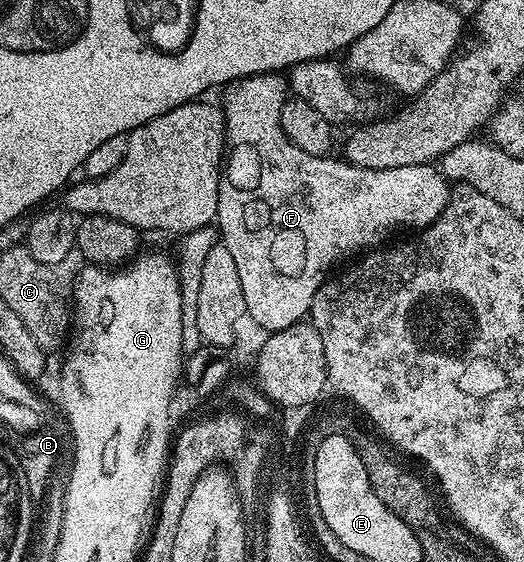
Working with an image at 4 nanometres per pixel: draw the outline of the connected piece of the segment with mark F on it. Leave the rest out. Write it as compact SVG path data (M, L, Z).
M281 74L249 75L243 79L235 79L225 88L225 91L226 96L220 100L220 106L223 115L226 116L226 150L224 152L222 180L218 186L216 227L220 232L220 243L227 247L228 251L232 253L233 260L236 261L241 288L244 289L244 302L247 305L249 322L263 327L263 332L269 333L288 329L294 323L303 322L310 314L312 297L316 297L316 289L320 289L320 285L326 282L331 274L330 266L333 263L340 262L345 255L350 255L353 251L366 253L377 248L383 242L381 239L385 237L386 231L392 230L393 227L398 231L404 230L405 227L425 229L430 224L435 223L440 217L440 213L444 213L444 209L449 205L452 198L452 187L448 180L442 176L441 170L437 166L421 163L420 165L400 165L400 169L364 169L347 163L340 157L330 159L331 157L309 155L304 153L304 149L292 145L292 141L286 136L282 128L282 107L288 98L288 83Z

